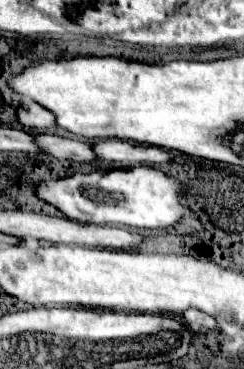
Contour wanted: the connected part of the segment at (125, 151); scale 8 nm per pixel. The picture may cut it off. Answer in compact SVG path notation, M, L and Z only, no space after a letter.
M99 140L97 148L101 148L103 160L119 162L121 166L155 166L171 160L171 154L167 150L125 140Z

